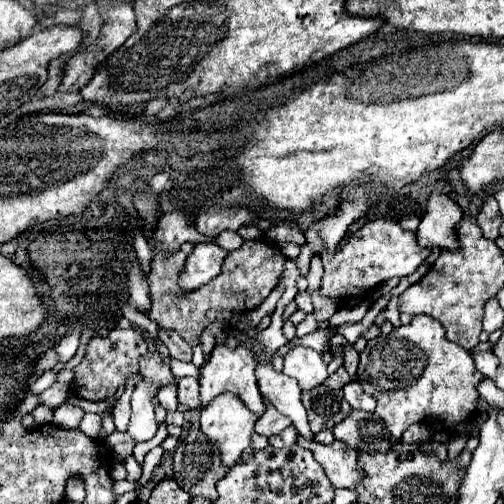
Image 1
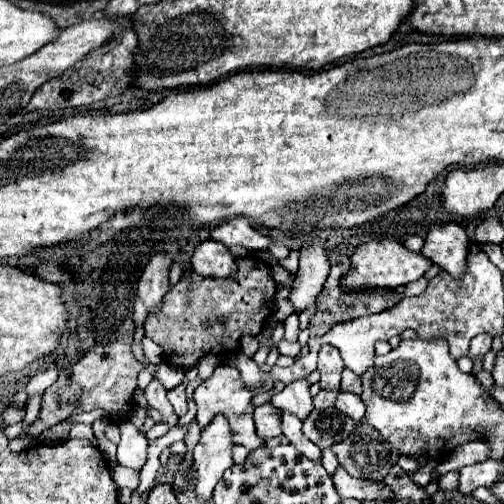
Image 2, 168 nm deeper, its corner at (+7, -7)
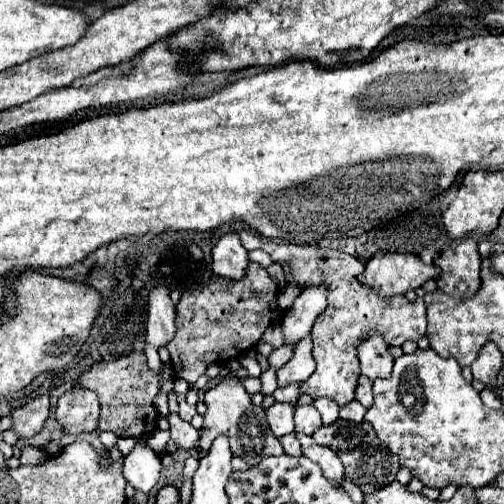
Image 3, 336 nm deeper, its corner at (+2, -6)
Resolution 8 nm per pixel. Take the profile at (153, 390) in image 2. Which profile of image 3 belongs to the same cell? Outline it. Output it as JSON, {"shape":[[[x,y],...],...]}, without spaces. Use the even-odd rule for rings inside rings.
{"shape":[[[171,412],[171,414],[167,416],[167,420],[169,420],[169,424],[171,424],[171,428],[169,428],[171,440],[175,440],[175,442],[179,444],[179,448],[193,450],[197,438],[199,438],[199,432],[197,432],[189,422],[181,420],[179,414],[175,414],[175,412]]]}

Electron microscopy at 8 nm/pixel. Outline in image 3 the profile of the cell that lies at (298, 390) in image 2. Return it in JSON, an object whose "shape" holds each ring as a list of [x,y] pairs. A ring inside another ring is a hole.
{"shape":[[[297,404],[295,406],[295,430],[303,434],[313,434],[321,426],[321,416],[313,404]]]}

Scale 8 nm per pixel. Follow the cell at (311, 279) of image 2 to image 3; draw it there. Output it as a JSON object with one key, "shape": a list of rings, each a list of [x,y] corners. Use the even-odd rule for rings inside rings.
{"shape":[[[305,286],[293,306],[283,314],[285,344],[295,344],[311,332],[317,316],[327,308],[327,286]]]}

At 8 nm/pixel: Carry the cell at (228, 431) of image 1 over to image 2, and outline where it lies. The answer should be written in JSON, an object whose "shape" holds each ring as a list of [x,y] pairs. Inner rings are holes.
{"shape":[[[216,415],[212,423],[202,431],[202,439],[194,449],[196,469],[196,495],[200,501],[208,501],[224,471],[232,467],[232,431],[226,417]]]}

